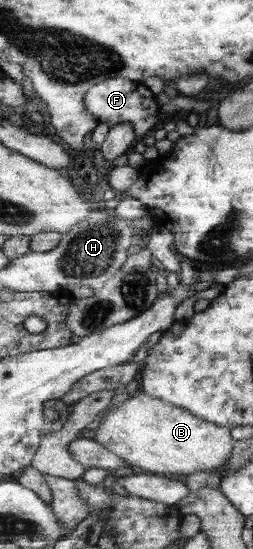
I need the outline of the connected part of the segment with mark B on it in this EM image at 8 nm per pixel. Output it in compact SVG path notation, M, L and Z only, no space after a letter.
M145 391L135 392L135 395L121 402L107 412L103 422L96 428L94 439L123 458L135 470L155 475L163 474L193 474L193 472L220 472L231 460L235 452L235 439L230 428L212 423L203 417L195 416L187 409L169 404L167 401L155 398Z

